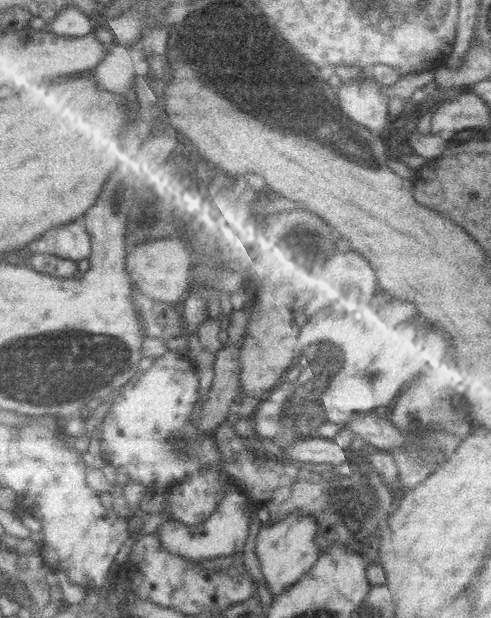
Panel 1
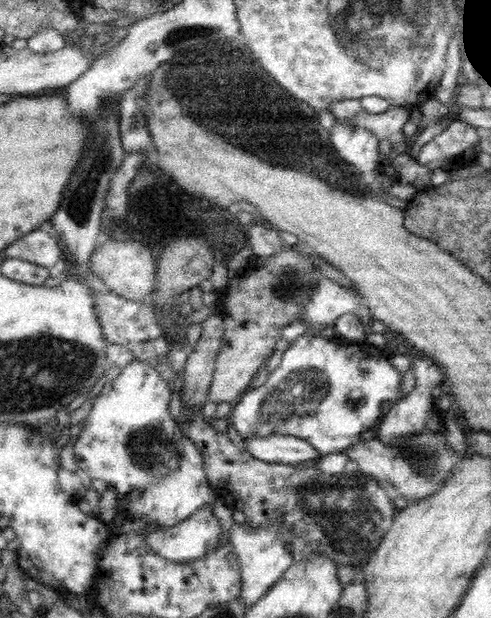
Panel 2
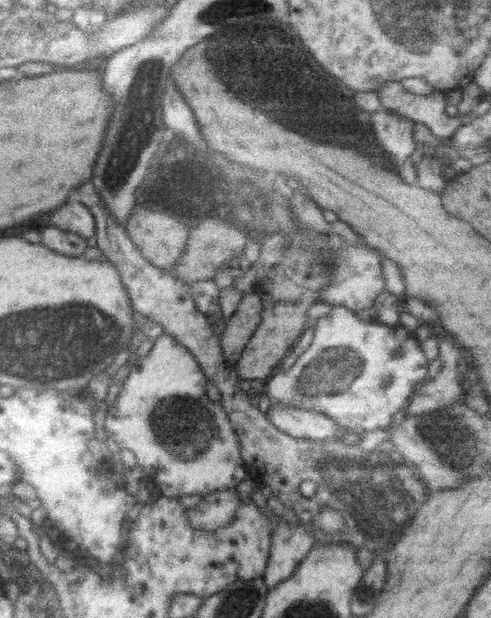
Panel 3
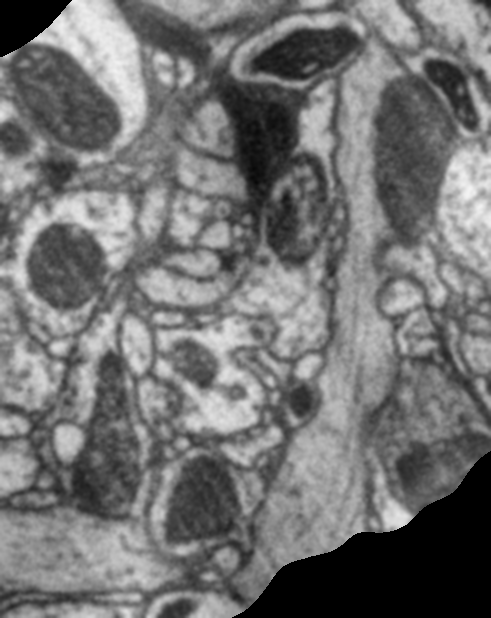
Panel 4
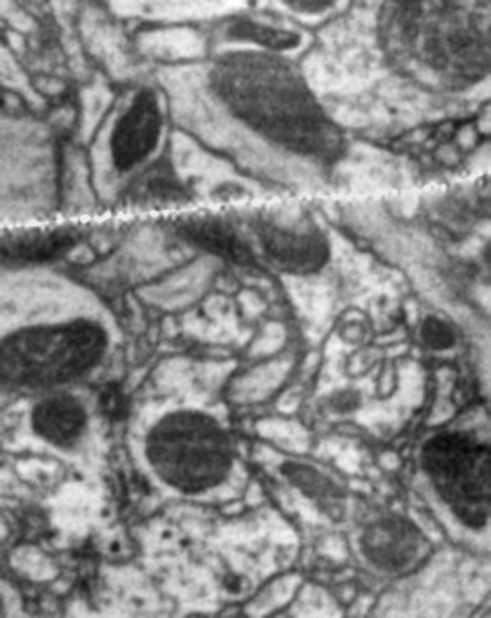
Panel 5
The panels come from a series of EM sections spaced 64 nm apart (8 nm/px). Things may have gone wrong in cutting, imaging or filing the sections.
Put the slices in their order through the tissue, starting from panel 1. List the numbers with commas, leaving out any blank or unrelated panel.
1, 2, 3, 4, 5

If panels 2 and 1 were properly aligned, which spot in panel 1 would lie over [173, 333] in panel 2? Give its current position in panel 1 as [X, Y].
[202, 330]

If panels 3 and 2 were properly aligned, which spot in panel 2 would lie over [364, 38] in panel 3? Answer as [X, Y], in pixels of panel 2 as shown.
[322, 59]

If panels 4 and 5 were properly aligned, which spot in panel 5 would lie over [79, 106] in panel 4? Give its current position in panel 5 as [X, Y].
[66, 348]

